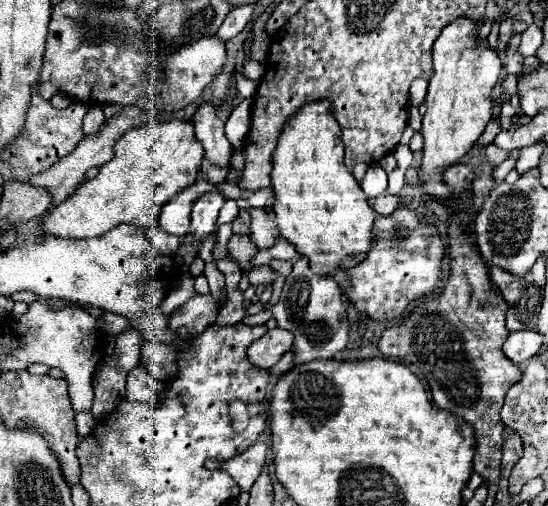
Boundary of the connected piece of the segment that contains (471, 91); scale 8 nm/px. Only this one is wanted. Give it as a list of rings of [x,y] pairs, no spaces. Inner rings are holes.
[[[458,17],[452,23],[448,23],[446,27],[442,27],[438,39],[434,41],[434,49],[432,49],[434,75],[428,81],[426,115],[422,119],[424,157],[422,157],[422,171],[420,171],[420,177],[424,181],[424,191],[434,197],[442,197],[442,199],[450,197],[450,189],[440,181],[438,175],[444,171],[446,165],[452,165],[452,163],[456,163],[456,159],[466,155],[466,151],[478,141],[484,127],[492,119],[492,89],[500,79],[502,61],[500,61],[498,53],[494,51],[494,47],[490,47],[488,39],[478,37],[484,23],[486,23],[486,19],[476,21],[470,17]]]

